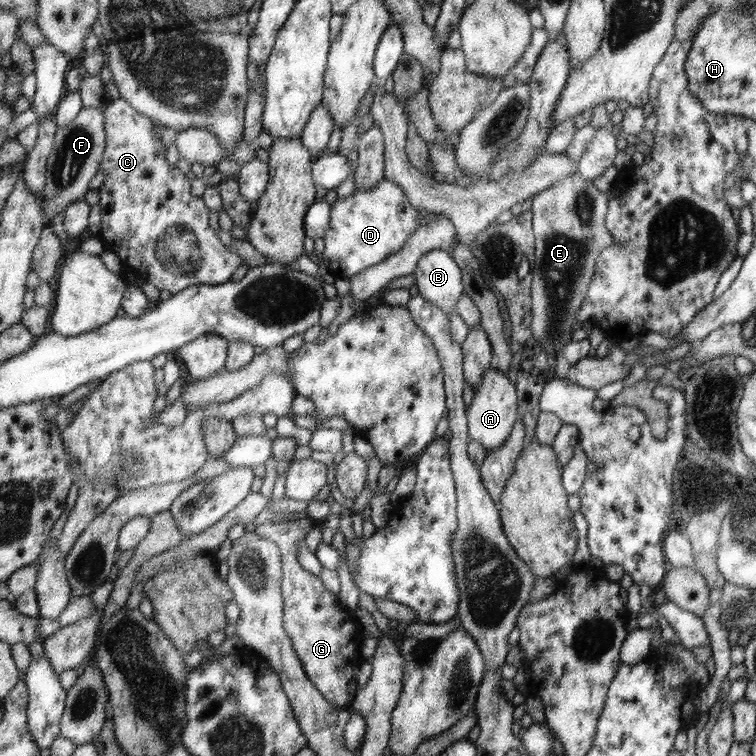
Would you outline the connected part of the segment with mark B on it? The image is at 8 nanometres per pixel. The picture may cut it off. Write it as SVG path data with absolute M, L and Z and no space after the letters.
M436 250L426 253L419 259L414 280L420 295L446 315L458 309L460 296L465 292L463 272L449 252Z

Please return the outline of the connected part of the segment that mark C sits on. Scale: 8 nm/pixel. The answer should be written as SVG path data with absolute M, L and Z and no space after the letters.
M122 98L110 101L104 115L106 141L101 170L106 178L99 189L101 229L98 232L103 248L120 258L123 269L134 270L144 282L154 284L160 291L177 294L192 286L230 282L240 265L248 265L232 254L208 226L209 208L204 206L202 197L192 196L190 180L184 180L184 174L166 162L166 148L154 134L152 119Z

